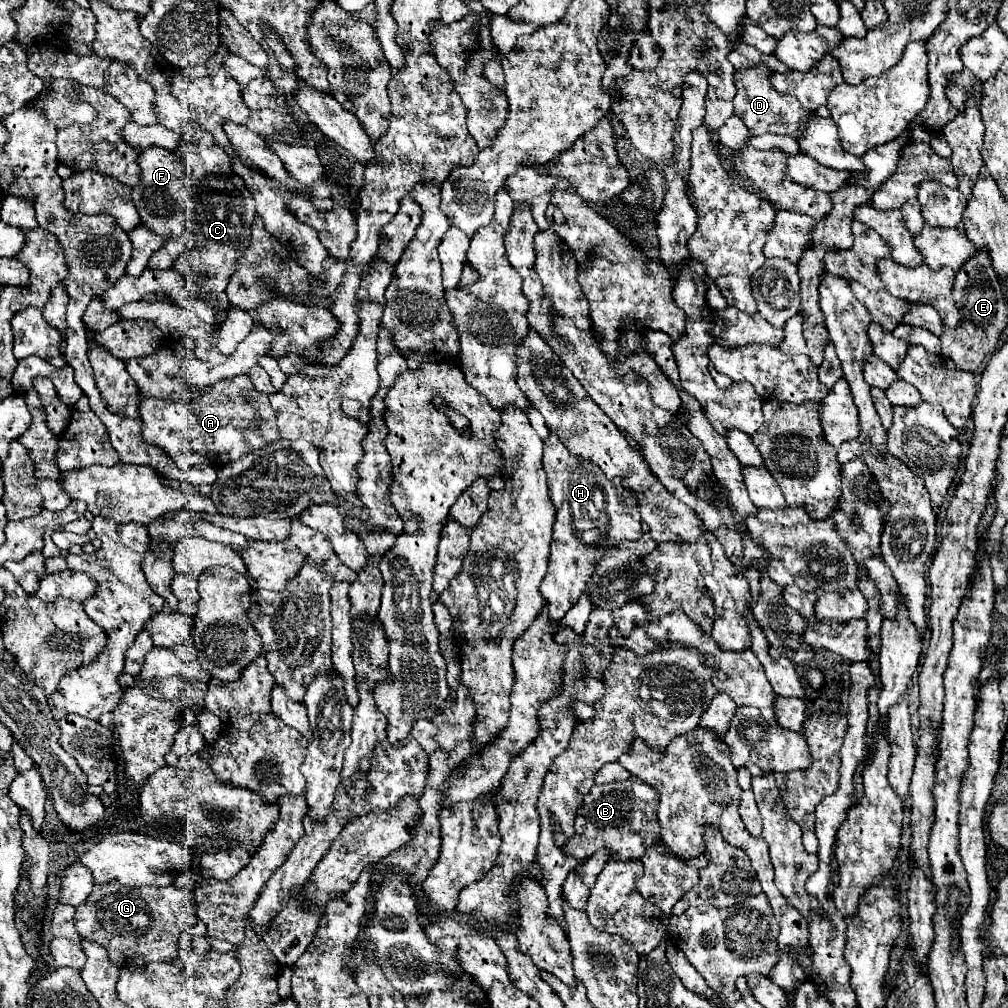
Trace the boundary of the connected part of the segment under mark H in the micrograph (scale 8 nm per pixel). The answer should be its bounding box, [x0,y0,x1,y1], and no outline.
[539,431,643,621]

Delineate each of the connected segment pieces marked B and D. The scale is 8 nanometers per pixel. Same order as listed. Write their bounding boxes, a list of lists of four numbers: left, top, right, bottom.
[[565,777,661,861],[733,65,811,137]]

